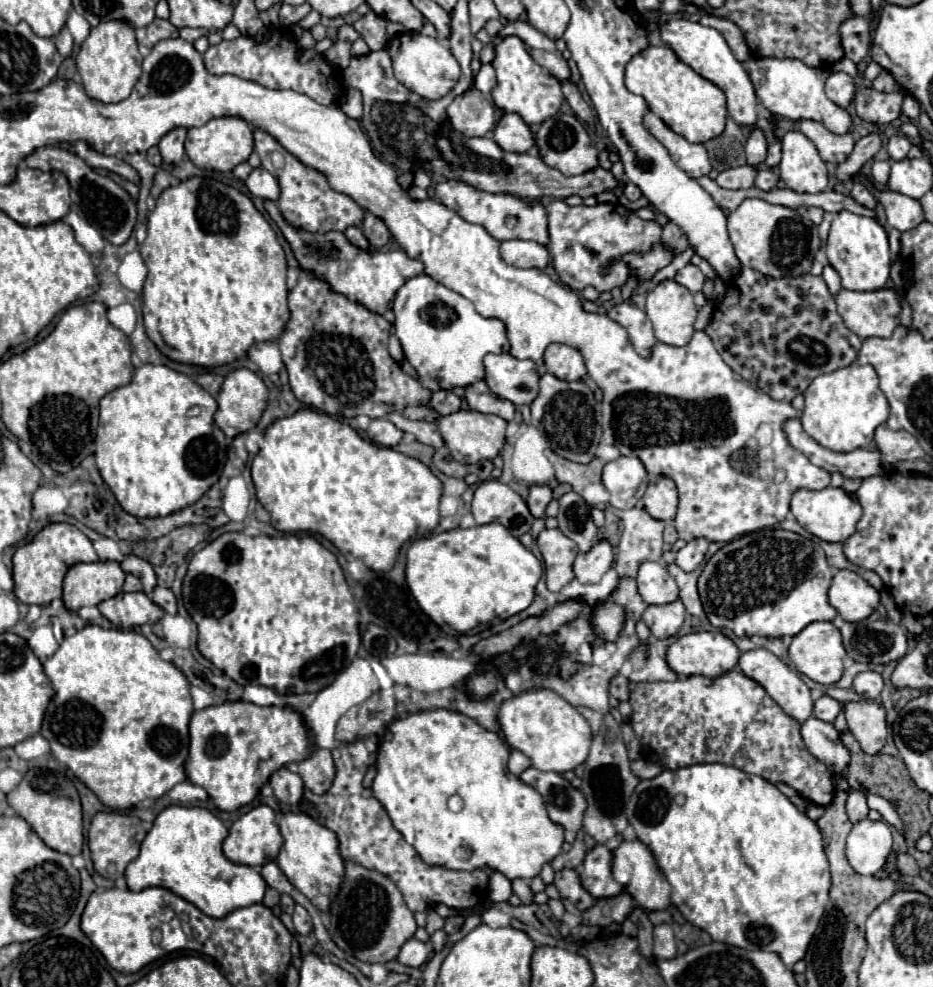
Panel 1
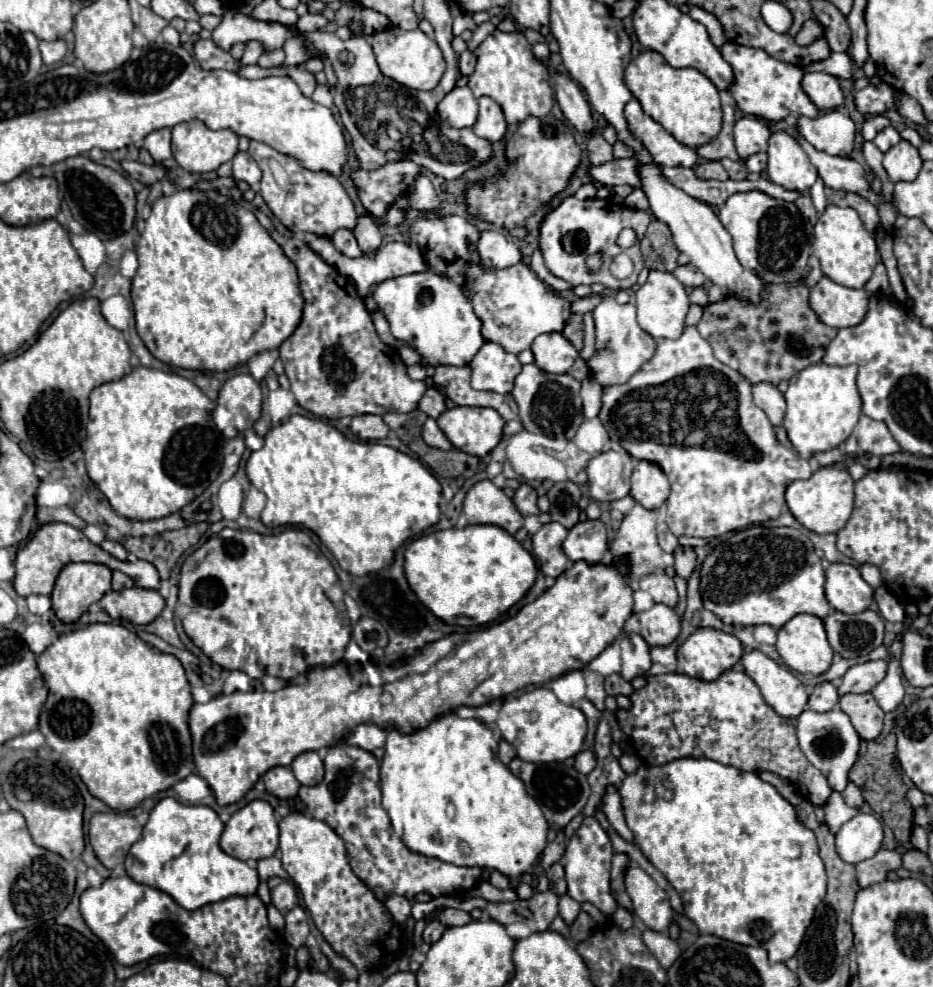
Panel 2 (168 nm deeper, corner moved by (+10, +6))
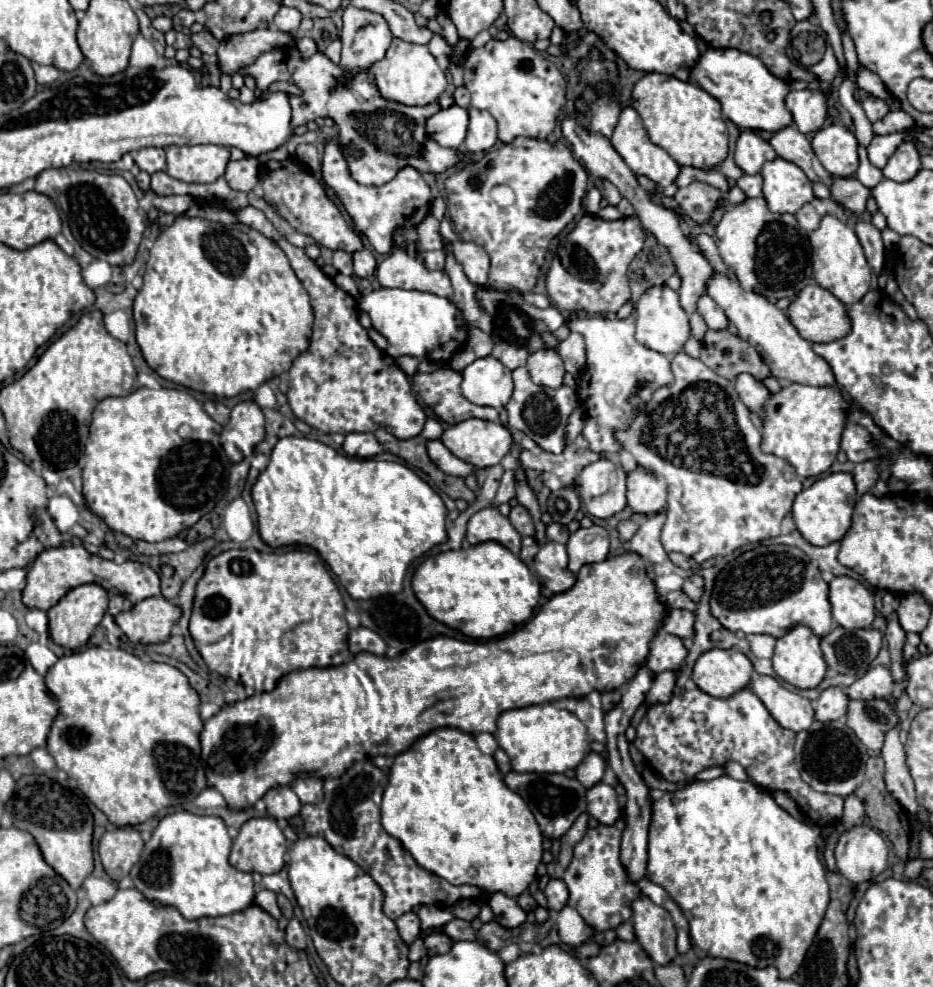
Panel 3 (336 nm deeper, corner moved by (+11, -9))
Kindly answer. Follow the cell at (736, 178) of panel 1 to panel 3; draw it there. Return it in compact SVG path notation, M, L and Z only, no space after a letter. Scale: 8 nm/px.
M692 182L686 188L680 188L674 198L680 202L684 212L696 222L708 222L708 216L714 212L716 202L722 198L720 190L706 182Z

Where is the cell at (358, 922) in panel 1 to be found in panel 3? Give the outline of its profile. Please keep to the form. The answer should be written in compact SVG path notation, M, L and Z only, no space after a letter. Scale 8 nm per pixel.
M406 912L404 916L400 916L396 920L396 928L398 928L400 938L406 944L412 944L414 938L420 934L420 920L418 920L418 916L414 912Z

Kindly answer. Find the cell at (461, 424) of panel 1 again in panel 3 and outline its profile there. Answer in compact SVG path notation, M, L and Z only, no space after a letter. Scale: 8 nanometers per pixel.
M470 418L460 424L452 424L442 434L442 444L460 460L474 468L488 468L500 464L512 446L508 428L498 422Z

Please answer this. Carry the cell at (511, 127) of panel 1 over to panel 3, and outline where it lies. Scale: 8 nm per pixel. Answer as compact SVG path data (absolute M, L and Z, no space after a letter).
M470 108L468 114L470 114L470 126L468 126L464 146L470 152L490 150L498 140L494 116L490 112L486 112L486 110L476 110L476 108Z

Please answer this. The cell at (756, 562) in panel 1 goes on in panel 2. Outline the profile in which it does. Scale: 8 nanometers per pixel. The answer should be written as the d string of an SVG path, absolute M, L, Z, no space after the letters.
M755 525L737 531L719 543L701 567L703 607L727 625L771 625L783 627L799 613L825 619L831 605L825 599L825 573L809 537L791 527Z

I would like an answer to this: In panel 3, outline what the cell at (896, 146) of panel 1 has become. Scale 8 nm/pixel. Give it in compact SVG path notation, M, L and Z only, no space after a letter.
M902 132L888 134L888 136L874 136L872 144L868 146L868 160L876 168L884 168L884 164L896 152L896 148L902 144L902 140L904 140Z

